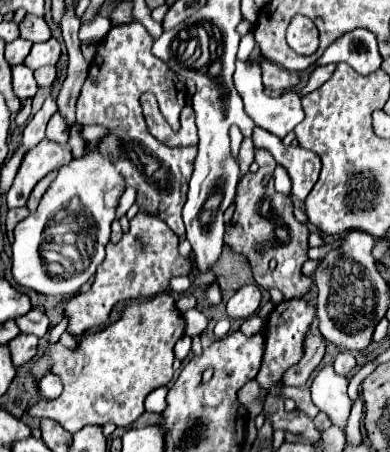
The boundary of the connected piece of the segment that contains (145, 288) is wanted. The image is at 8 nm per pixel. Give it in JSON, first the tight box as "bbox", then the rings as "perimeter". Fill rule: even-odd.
{"bbox":[66,213,194,337],"perimeter":[[[138,213],[134,219],[130,219],[130,229],[128,229],[128,233],[124,233],[122,241],[116,243],[116,245],[114,243],[108,245],[106,259],[96,271],[96,279],[92,283],[92,289],[88,293],[78,293],[74,299],[68,301],[68,305],[66,305],[66,313],[70,317],[68,333],[80,337],[80,335],[84,335],[86,331],[90,331],[94,327],[102,327],[116,303],[126,301],[126,299],[152,297],[156,293],[166,291],[172,277],[176,277],[176,275],[192,275],[194,273],[194,259],[192,257],[182,257],[178,253],[178,243],[180,243],[180,237],[162,219],[146,215],[146,213]],[[142,243],[146,245],[146,249],[140,249]]]}

